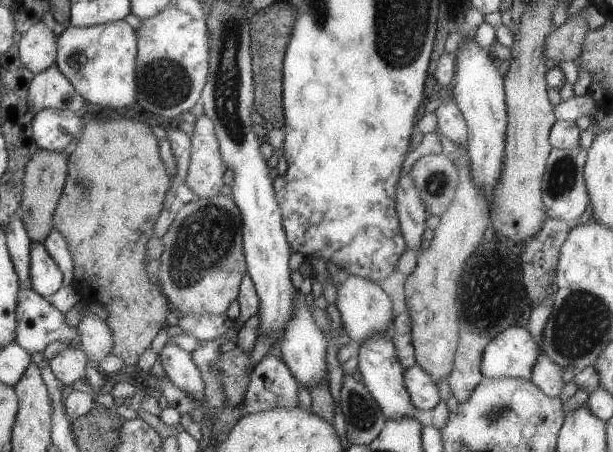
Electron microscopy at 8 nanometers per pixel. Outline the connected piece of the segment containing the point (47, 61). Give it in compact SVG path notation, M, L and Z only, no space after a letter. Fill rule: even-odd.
M42 21L27 28L18 41L18 56L22 66L33 75L55 64L57 36Z

